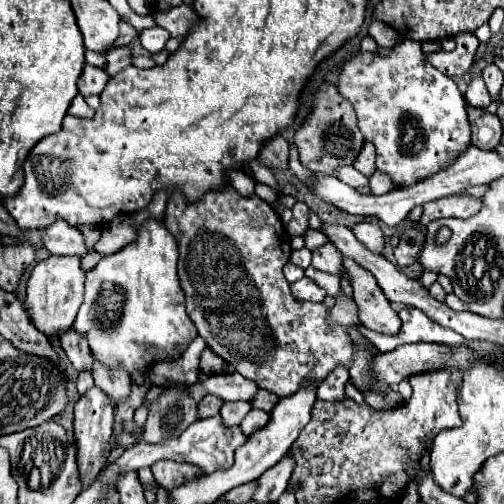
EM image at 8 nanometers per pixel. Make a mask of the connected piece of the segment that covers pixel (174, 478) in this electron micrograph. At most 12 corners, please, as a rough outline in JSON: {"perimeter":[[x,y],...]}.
{"perimeter":[[173,460],[154,463],[151,470],[167,490],[199,476],[195,466]]}

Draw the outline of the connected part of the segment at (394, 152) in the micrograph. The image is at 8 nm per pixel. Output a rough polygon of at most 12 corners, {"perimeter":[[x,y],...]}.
{"perimeter":[[421,42],[359,52],[337,90],[393,188],[471,140],[453,78]]}

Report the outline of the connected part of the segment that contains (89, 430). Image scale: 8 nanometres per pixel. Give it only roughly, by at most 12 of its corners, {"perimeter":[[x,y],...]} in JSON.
{"perimeter":[[93,386],[75,404],[81,482],[111,454],[113,402]]}

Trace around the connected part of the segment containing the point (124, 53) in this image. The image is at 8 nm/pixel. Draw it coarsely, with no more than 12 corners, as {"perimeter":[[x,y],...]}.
{"perimeter":[[117,46],[105,54],[105,70],[115,76],[131,66],[133,52],[129,46]]}

